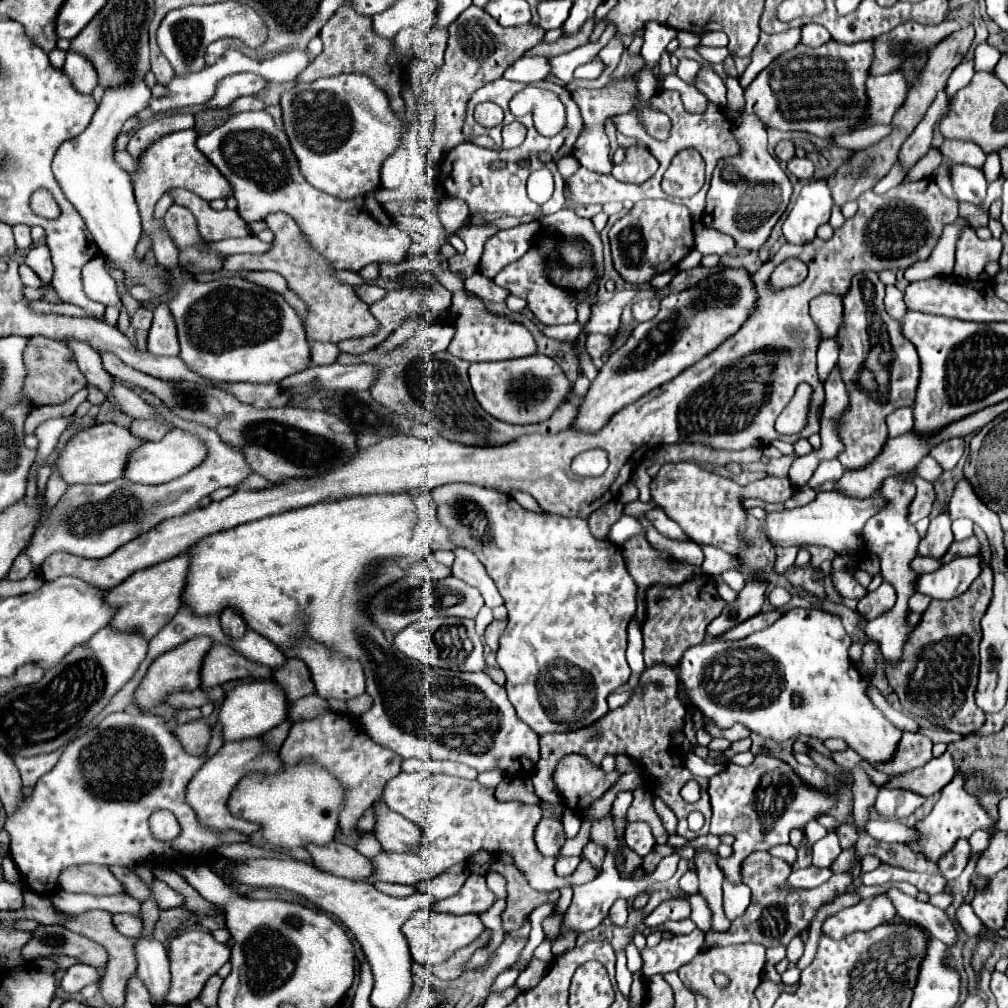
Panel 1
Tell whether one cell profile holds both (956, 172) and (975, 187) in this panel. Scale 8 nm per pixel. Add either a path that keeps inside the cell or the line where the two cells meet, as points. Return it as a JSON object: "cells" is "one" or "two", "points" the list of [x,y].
{"cells":"one","points":[[969,174]]}

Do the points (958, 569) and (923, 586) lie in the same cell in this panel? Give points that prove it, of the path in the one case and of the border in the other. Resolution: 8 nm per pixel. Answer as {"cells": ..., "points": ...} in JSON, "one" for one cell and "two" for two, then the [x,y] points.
{"cells":"one","points":[[953,582],[929,587]]}

